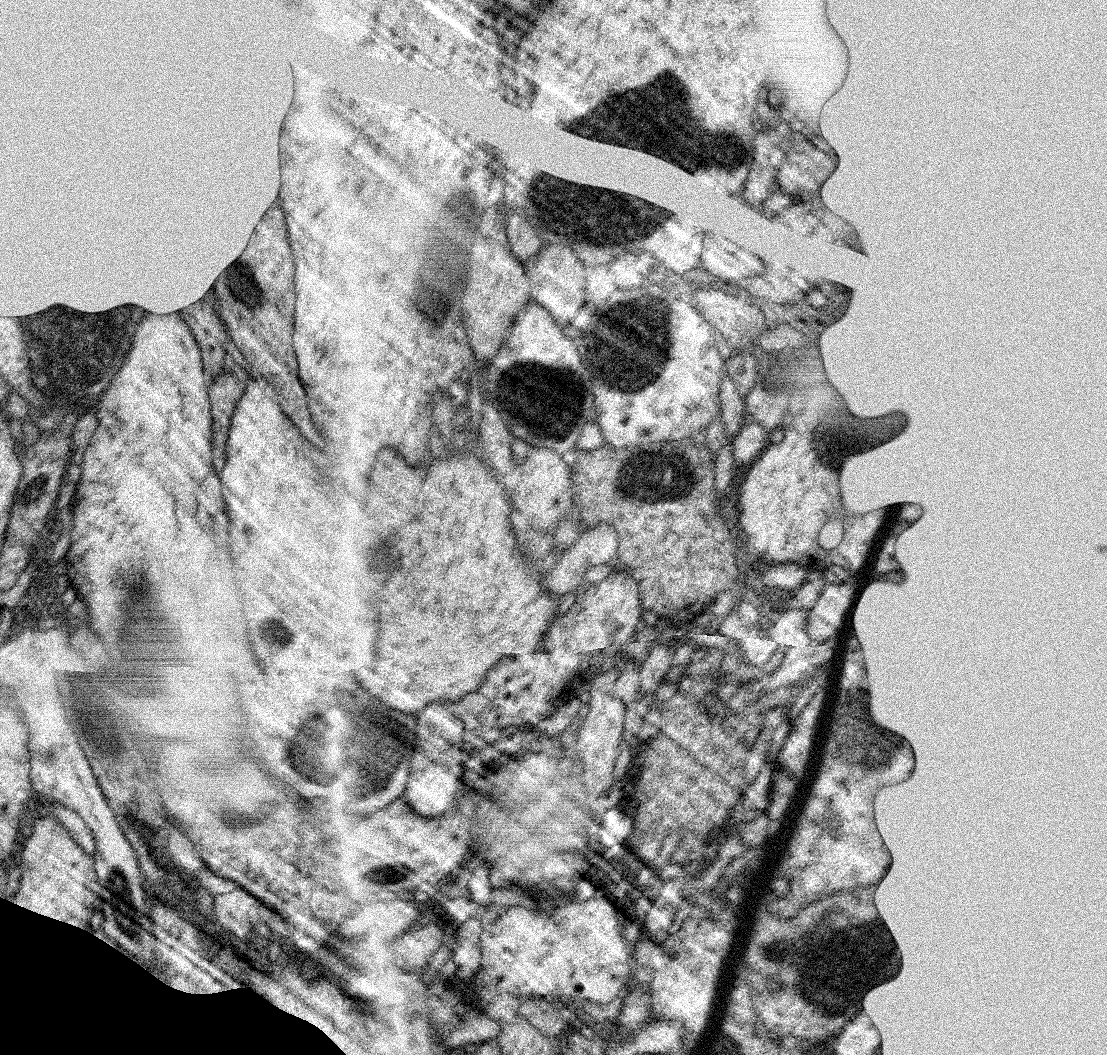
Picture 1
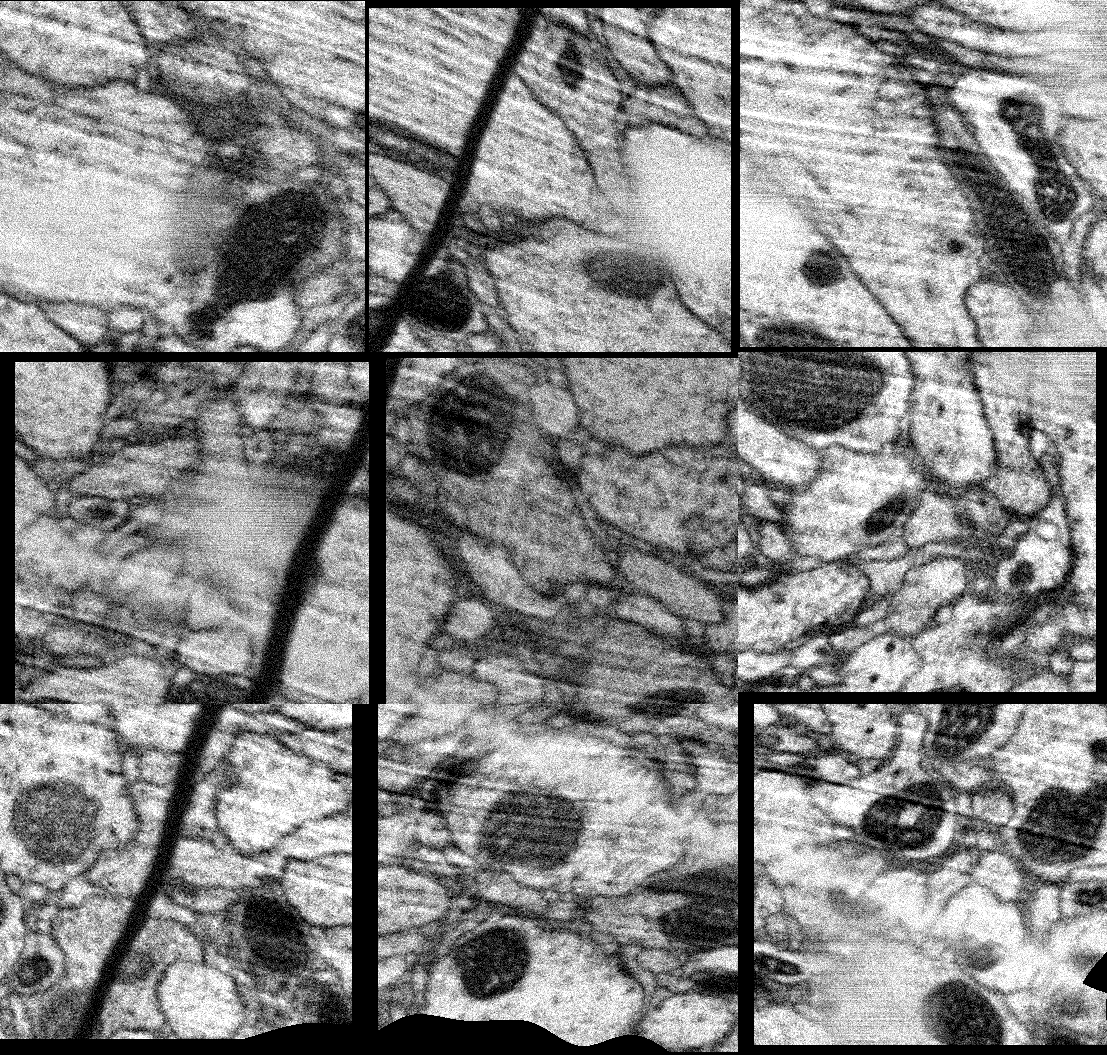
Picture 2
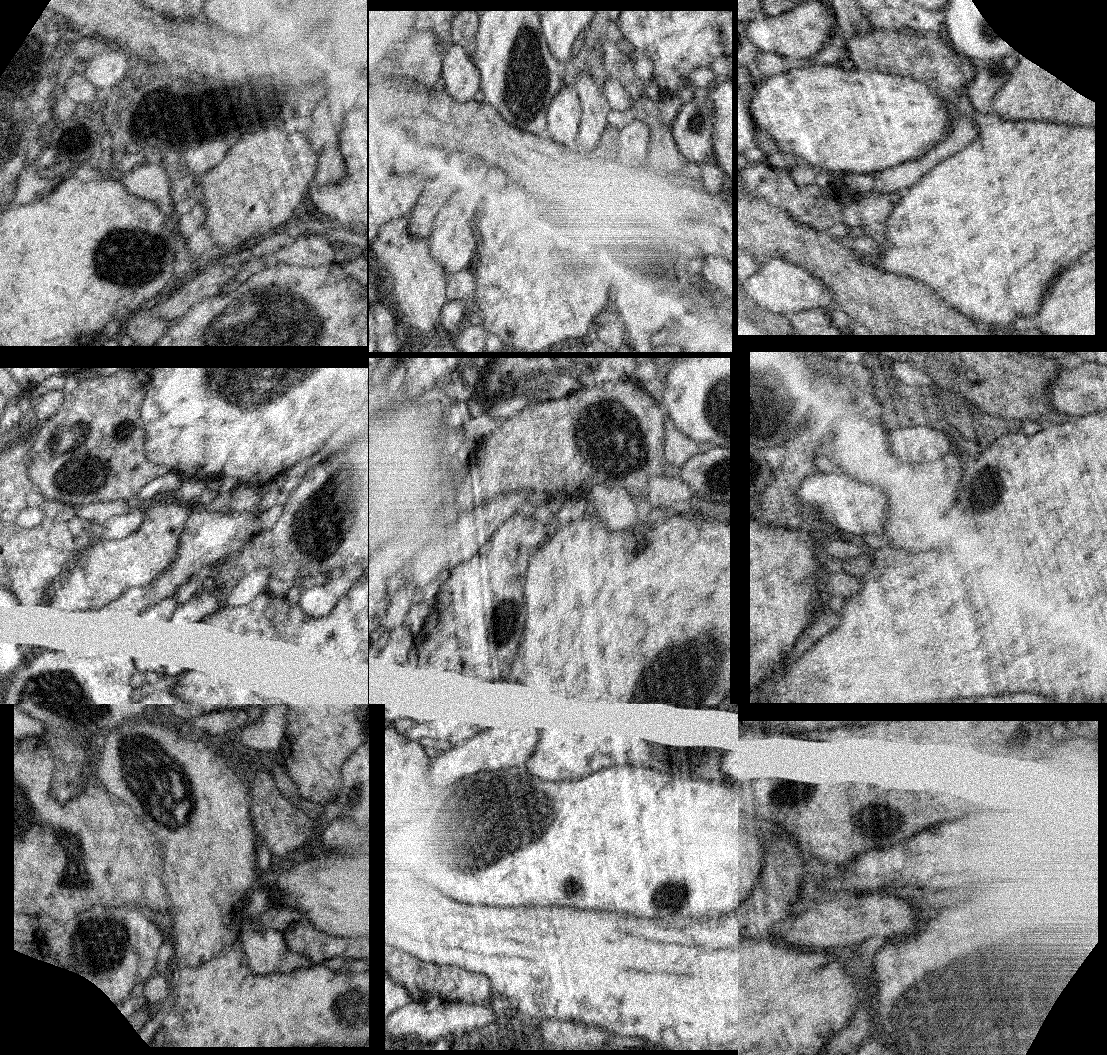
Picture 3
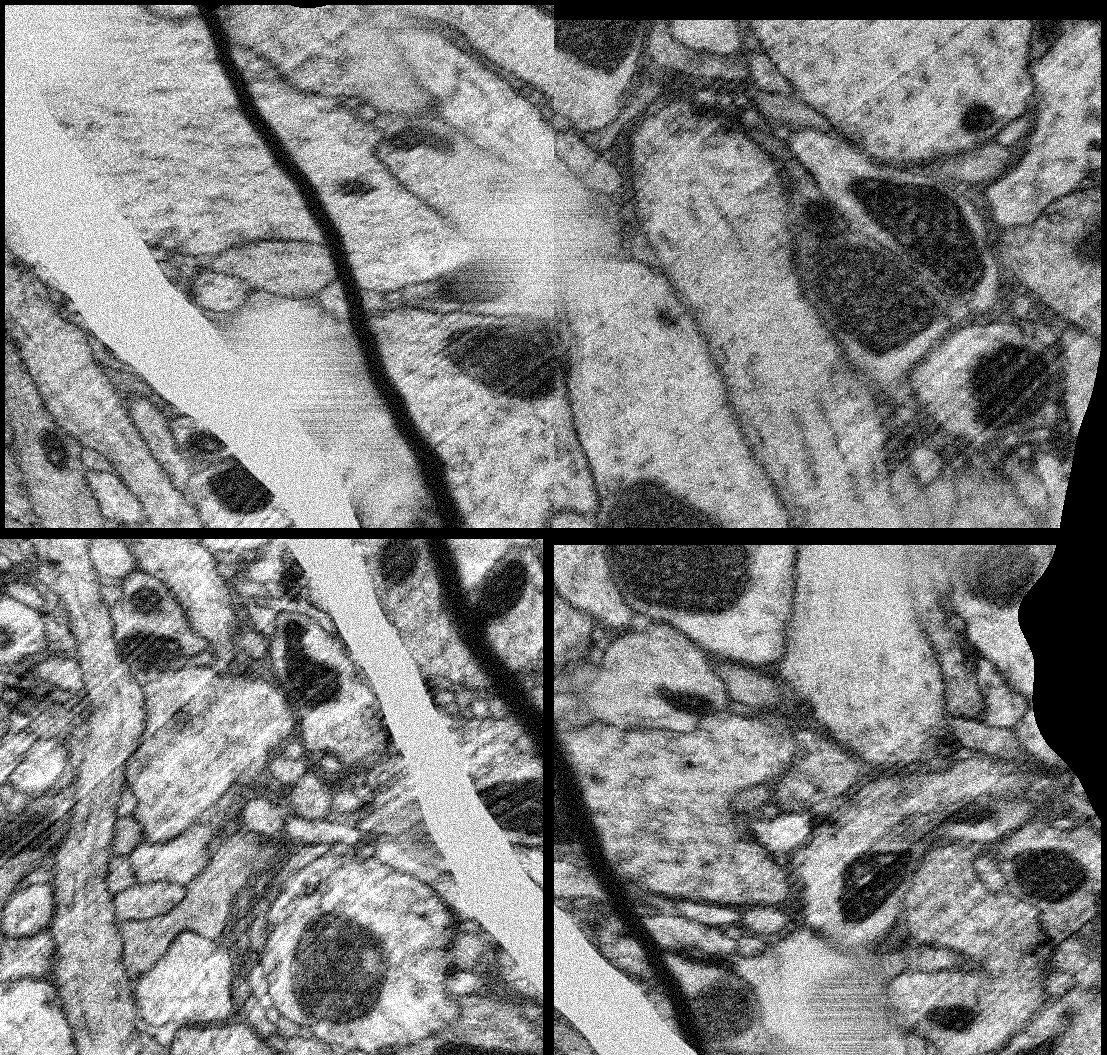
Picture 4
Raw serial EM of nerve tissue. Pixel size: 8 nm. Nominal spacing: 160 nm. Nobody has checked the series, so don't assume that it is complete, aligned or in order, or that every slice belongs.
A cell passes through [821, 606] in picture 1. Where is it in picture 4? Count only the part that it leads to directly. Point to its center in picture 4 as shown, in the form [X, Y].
[208, 903]

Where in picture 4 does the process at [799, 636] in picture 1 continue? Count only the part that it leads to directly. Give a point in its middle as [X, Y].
[307, 793]

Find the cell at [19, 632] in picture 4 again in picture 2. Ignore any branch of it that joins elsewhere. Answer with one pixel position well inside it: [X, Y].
[101, 513]

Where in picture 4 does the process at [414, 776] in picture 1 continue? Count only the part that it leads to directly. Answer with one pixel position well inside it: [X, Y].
[571, 549]

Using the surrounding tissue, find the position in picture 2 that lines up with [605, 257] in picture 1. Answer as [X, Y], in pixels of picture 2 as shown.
[352, 270]

